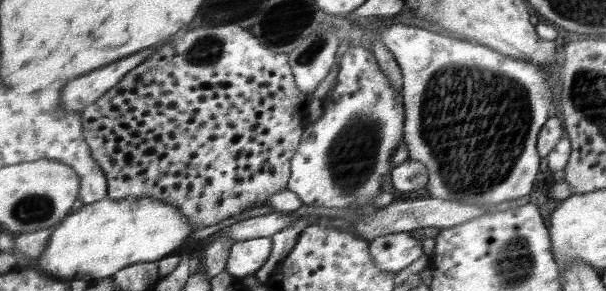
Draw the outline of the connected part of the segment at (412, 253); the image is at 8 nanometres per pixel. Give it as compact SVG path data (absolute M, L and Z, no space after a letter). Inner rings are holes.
M411 232L387 234L371 241L373 259L383 271L399 272L423 255L424 242L413 238Z

